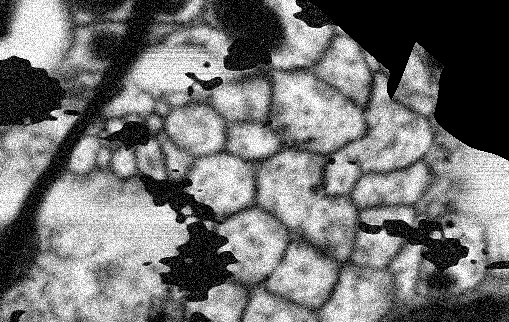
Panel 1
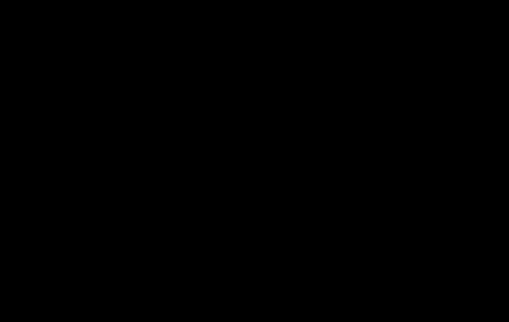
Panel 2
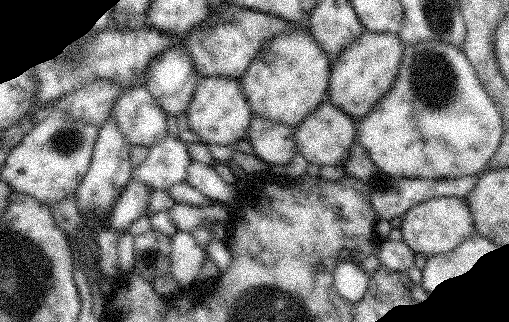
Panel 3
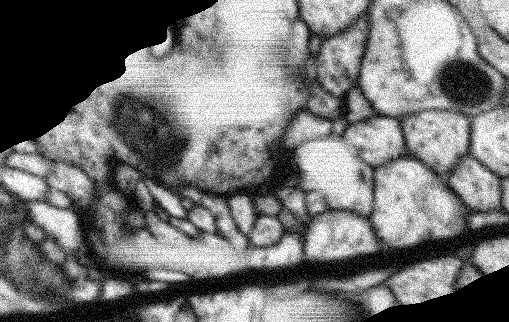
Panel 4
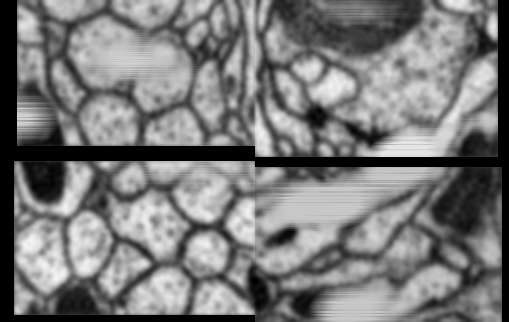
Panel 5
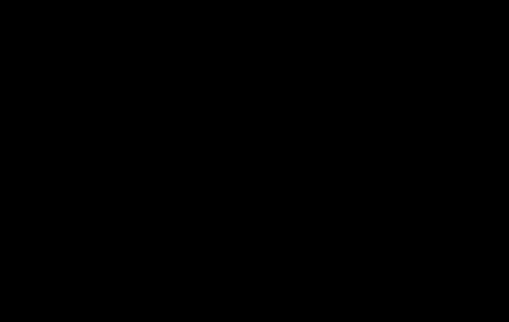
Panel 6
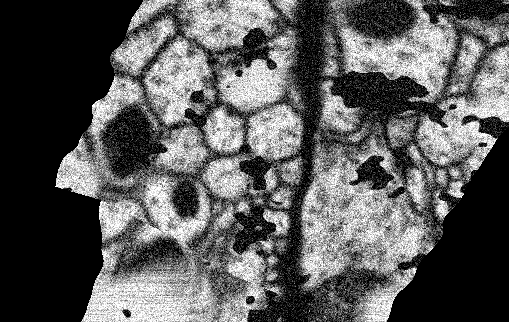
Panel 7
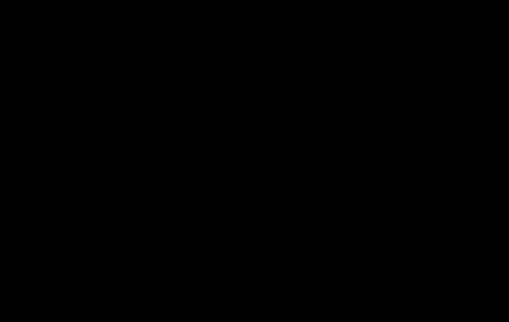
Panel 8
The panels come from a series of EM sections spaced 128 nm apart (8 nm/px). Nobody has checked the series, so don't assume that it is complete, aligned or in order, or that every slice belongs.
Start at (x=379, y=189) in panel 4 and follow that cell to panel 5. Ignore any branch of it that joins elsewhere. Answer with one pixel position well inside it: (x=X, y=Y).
(x=171, y=140)

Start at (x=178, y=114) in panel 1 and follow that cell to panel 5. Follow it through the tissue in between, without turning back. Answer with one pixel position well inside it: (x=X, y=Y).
(x=248, y=224)

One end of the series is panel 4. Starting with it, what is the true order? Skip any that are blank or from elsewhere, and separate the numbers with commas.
4, 3, 7, 1, 5

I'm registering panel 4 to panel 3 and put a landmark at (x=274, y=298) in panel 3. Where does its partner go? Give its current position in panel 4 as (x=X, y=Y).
(x=180, y=138)

